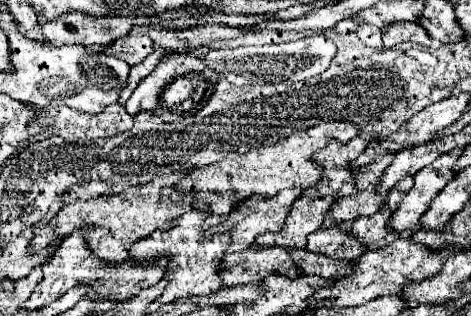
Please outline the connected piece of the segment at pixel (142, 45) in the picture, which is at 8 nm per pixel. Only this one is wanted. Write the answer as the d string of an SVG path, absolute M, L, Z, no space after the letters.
M128 35L128 37L120 37L118 41L114 41L104 51L108 55L116 57L116 59L126 61L126 63L134 63L134 61L140 63L142 59L146 59L146 55L150 55L152 52L153 42L148 35Z

